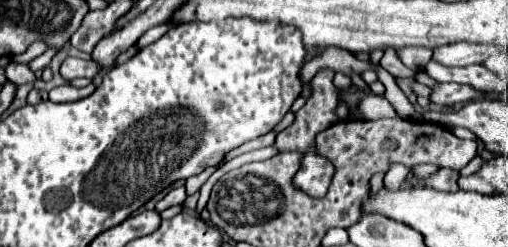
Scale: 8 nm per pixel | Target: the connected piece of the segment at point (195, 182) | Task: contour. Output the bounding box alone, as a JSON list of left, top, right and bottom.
[185,169,211,195]

